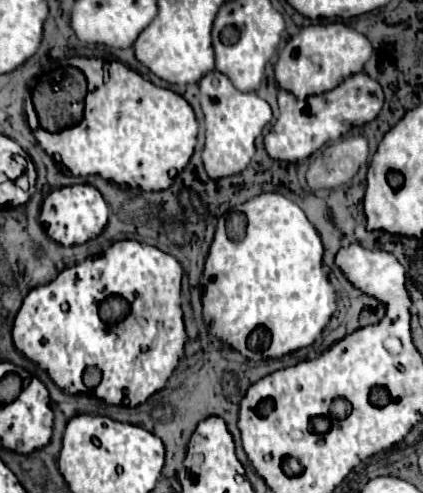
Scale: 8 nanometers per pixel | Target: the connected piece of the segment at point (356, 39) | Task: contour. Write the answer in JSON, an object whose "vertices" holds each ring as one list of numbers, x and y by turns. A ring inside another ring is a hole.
{"vertices":[[343,23,309,25,303,27,303,31,305,29,313,29,313,43,309,39,309,31,307,35,301,33,291,37,279,53,279,61,275,63,275,77,279,87,291,91,297,99,305,99,307,95,317,95,333,89,343,79,363,71,363,65,371,57,371,43,367,41,367,37]]}

